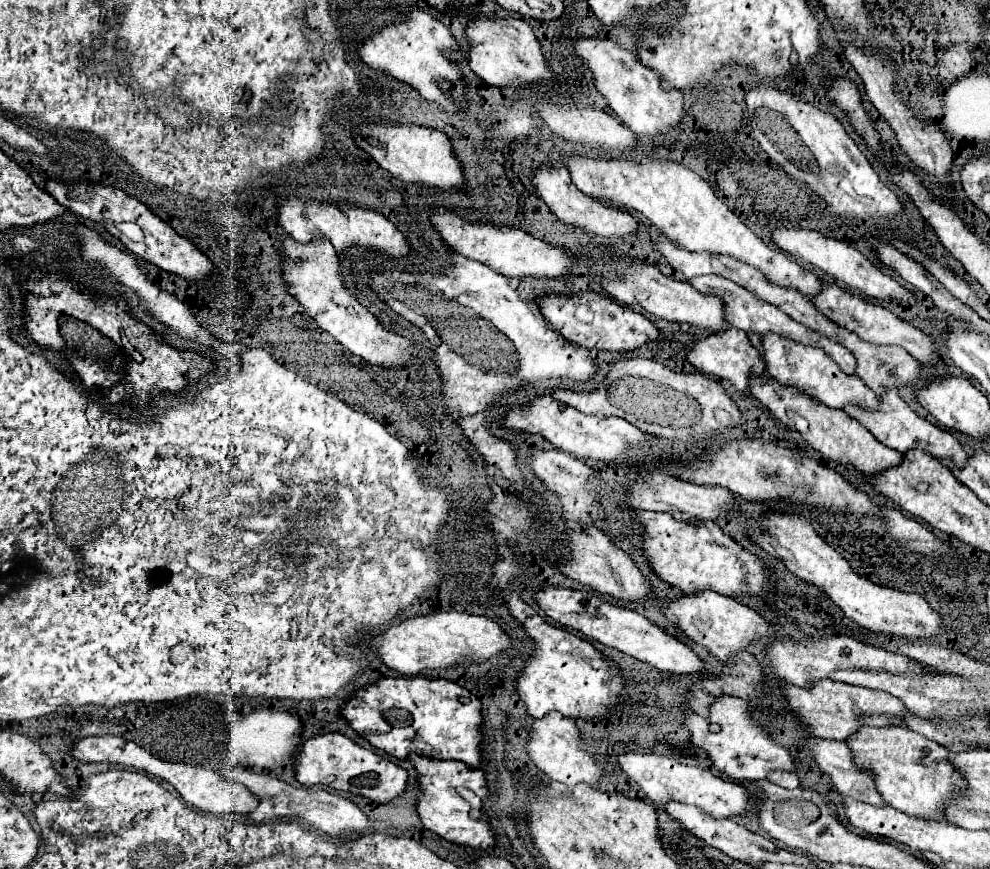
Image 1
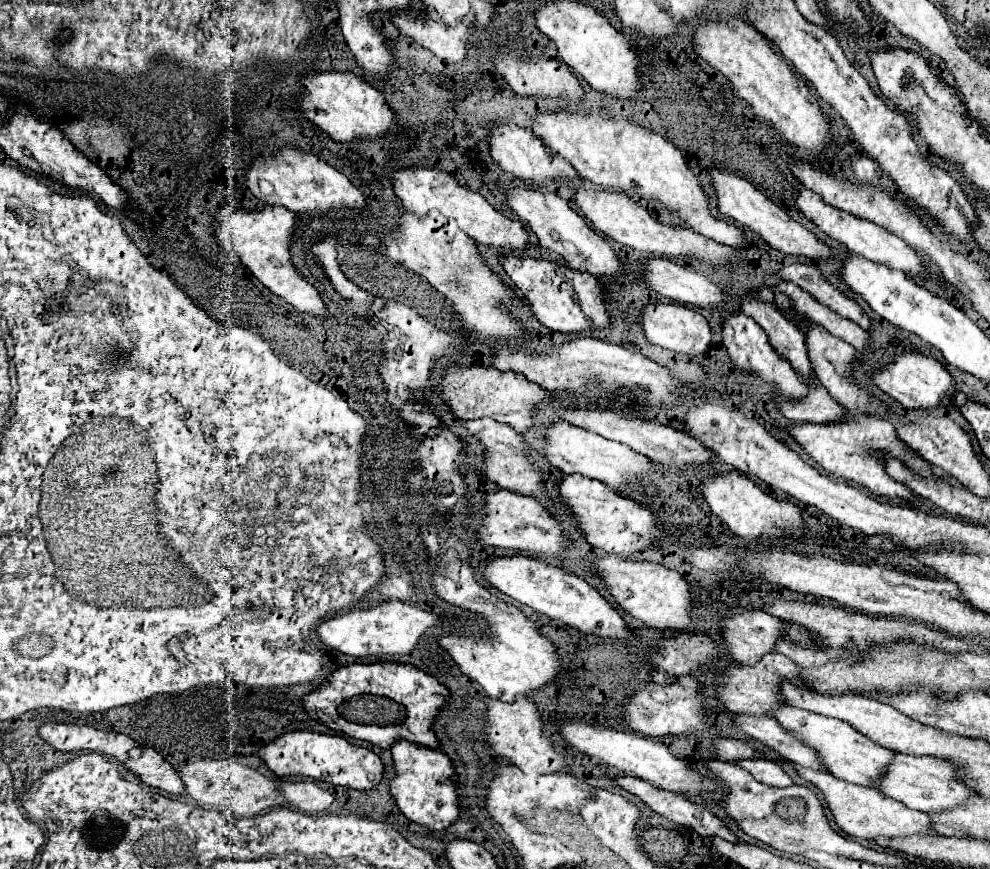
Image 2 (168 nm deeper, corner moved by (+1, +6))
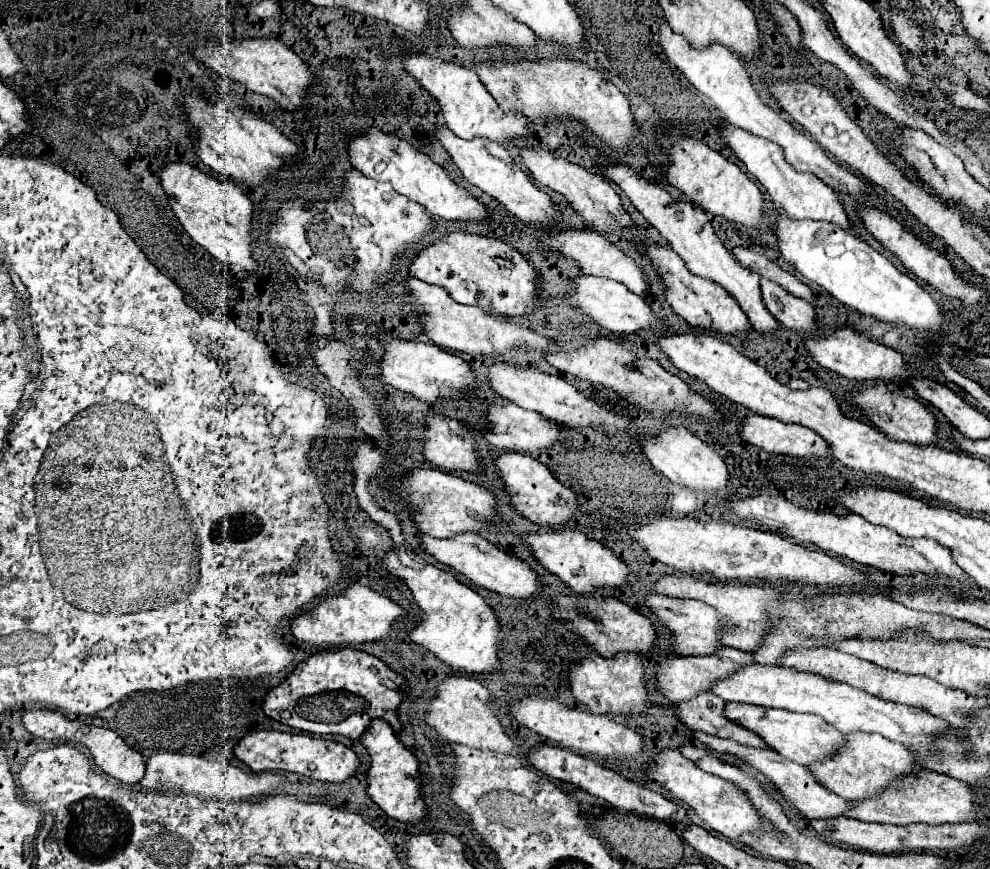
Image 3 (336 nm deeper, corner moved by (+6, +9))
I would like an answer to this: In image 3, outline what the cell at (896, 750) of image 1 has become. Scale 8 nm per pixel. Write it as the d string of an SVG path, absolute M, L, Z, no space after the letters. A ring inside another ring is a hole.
M727 703L725 717L759 733L773 751L779 755L799 763L799 765L811 765L819 761L827 761L835 757L843 745L845 745L845 735L841 735L833 725L827 725L817 715L811 713L795 713L795 711L785 711L785 709L767 709L759 705L749 705L749 703Z

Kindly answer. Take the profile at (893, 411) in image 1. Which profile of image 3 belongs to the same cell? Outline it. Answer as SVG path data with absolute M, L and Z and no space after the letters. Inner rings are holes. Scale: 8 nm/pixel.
M761 279L761 293L763 293L763 303L783 327L805 335L811 335L819 329L817 315L811 303L793 297L783 287L767 279Z

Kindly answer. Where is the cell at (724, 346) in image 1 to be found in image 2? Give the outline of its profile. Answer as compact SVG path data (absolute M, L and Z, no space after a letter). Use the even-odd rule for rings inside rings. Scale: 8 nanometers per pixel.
M648 304L642 310L640 326L650 344L662 346L672 352L682 352L682 354L702 354L702 356L708 354L712 330L708 322L692 308L686 308L682 304Z

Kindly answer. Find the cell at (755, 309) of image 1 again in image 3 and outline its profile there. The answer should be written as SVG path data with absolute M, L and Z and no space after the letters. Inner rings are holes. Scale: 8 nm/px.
M561 231L561 233L547 235L541 241L549 249L555 249L555 253L561 253L565 257L575 259L585 275L613 279L617 283L623 283L631 293L637 293L637 295L645 295L649 291L649 279L643 273L643 267L637 261L633 261L629 255L625 255L617 245L609 243L599 233L591 233L591 231Z

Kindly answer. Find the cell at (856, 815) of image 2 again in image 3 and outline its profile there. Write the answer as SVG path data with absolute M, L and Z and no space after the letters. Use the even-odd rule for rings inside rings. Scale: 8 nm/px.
M697 731L695 737L697 737L699 741L703 741L707 747L711 747L711 749L715 749L715 751L719 751L719 753L737 755L739 759L743 759L745 763L749 763L749 765L755 767L757 771L765 773L765 775L779 787L779 791L783 793L783 797L785 797L791 805L795 805L795 807L797 807L805 817L809 817L809 819L835 819L835 817L845 815L845 811L849 811L849 809L853 807L853 801L851 801L851 799L843 799L843 797L839 797L837 793L833 793L833 791L829 791L827 787L823 787L811 769L807 769L805 765L797 765L797 763L793 763L793 761L787 761L785 757L781 757L781 755L775 753L775 751L745 747L745 745L735 743L735 741L711 737L711 735L701 733L701 731Z

